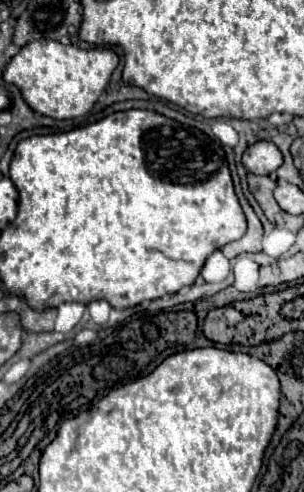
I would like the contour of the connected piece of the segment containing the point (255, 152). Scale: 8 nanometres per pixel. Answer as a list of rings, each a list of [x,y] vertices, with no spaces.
[[[260,140],[246,148],[242,156],[242,164],[248,172],[256,176],[264,176],[264,174],[272,174],[282,164],[282,154],[272,142]]]

